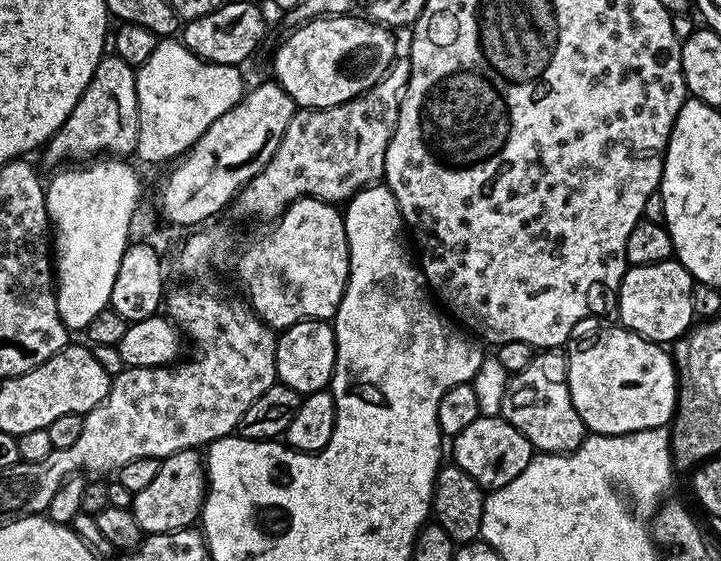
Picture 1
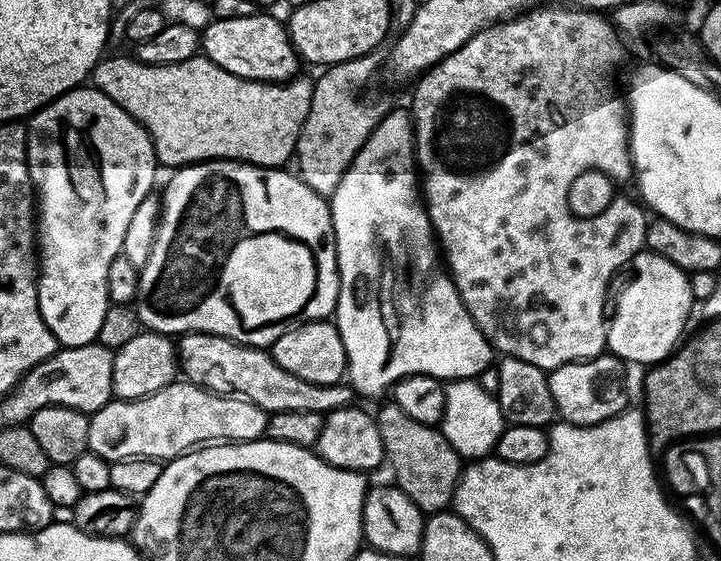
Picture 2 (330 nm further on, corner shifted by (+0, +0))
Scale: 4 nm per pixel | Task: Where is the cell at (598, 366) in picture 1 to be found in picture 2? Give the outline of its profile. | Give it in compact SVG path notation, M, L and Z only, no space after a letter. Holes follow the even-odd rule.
M601 354L593 360L579 360L551 369L548 385L554 398L556 416L566 424L590 426L623 412L630 404L628 388L624 385L624 368L616 356Z

